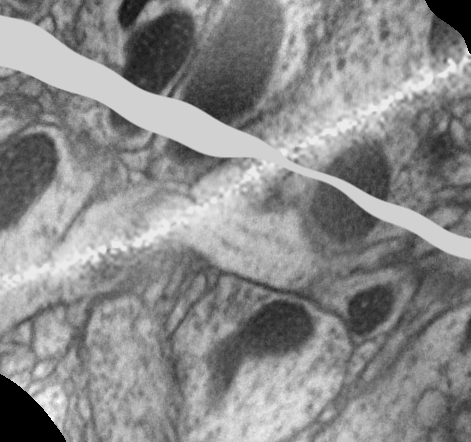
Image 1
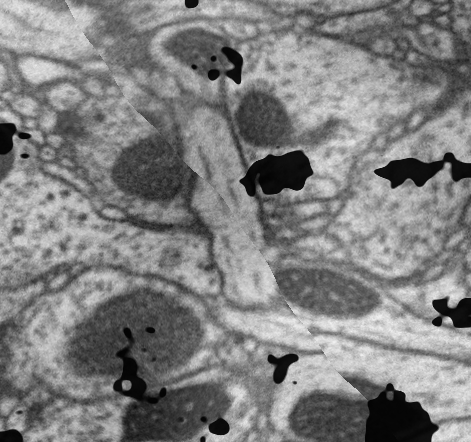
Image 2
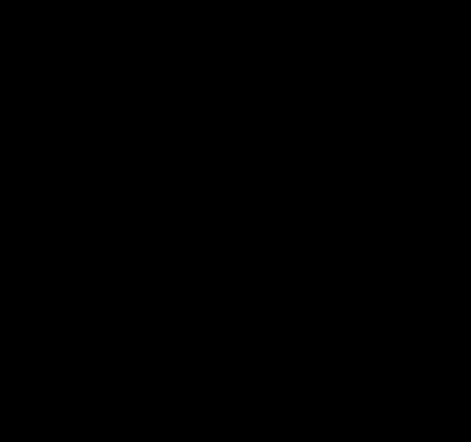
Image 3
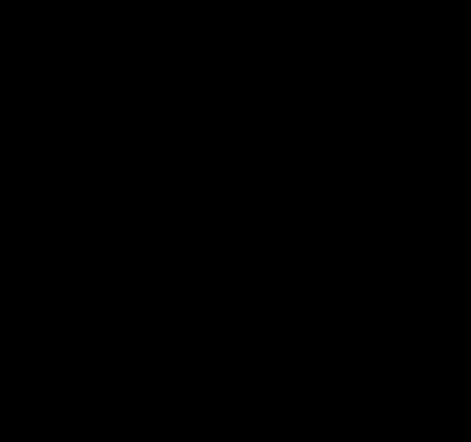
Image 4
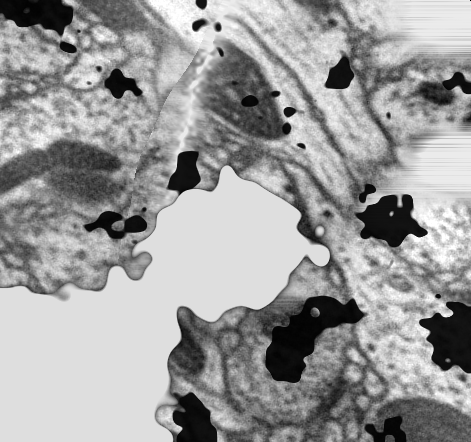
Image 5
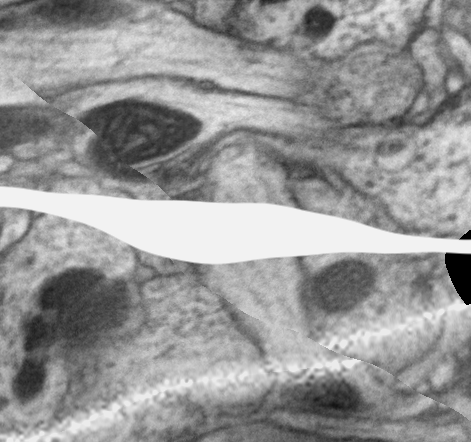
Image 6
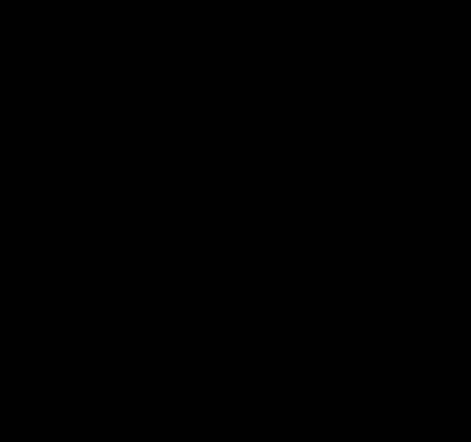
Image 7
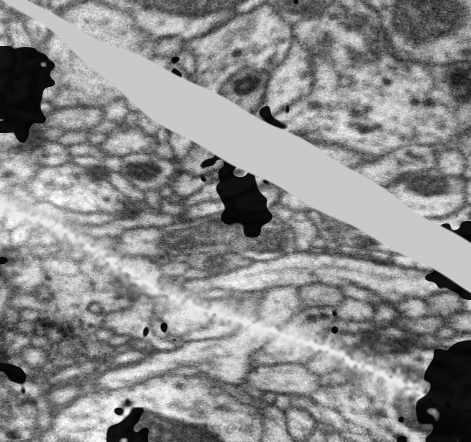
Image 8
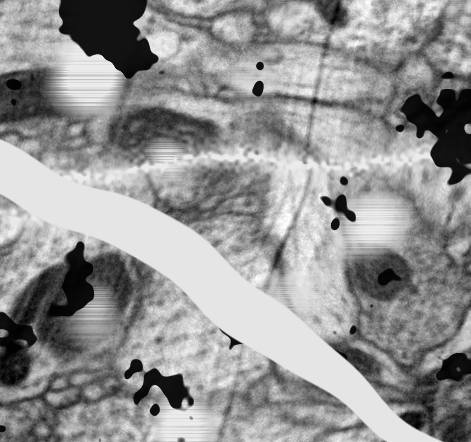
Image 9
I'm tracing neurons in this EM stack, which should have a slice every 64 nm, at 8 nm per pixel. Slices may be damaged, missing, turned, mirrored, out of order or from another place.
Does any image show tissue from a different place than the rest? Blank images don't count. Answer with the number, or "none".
8

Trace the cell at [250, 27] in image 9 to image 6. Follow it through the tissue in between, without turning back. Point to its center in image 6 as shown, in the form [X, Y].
[213, 8]

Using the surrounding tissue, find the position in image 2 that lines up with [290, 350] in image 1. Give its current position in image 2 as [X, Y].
[276, 95]

